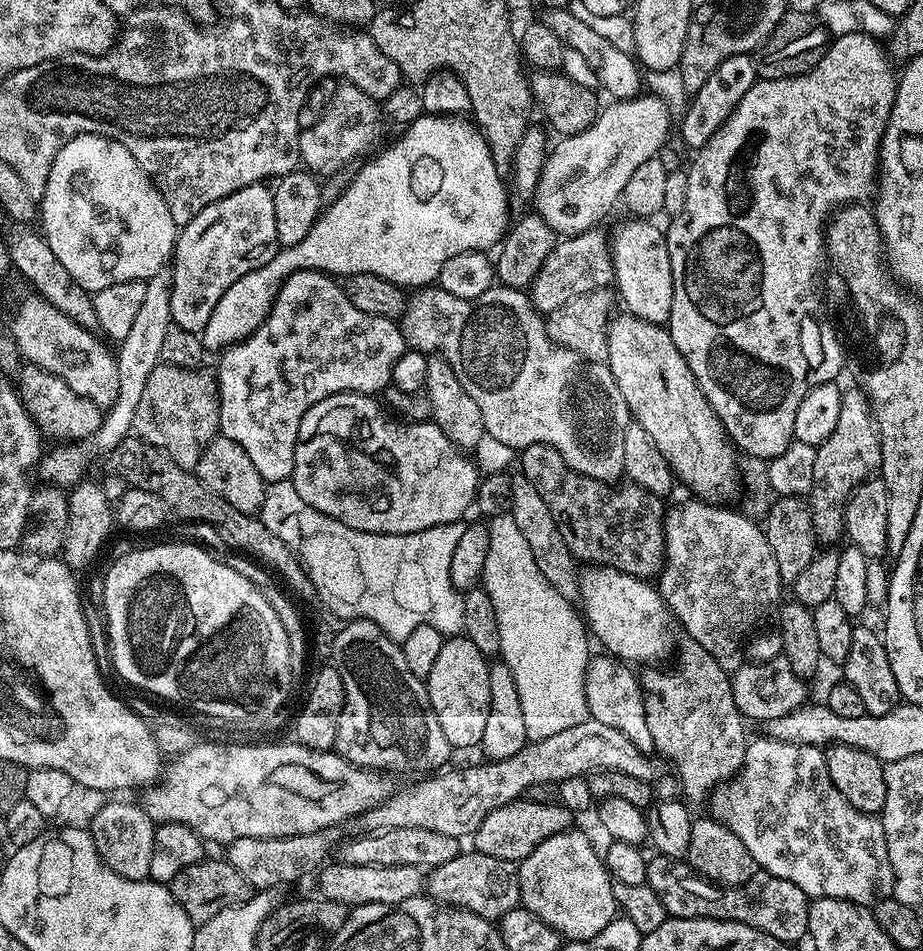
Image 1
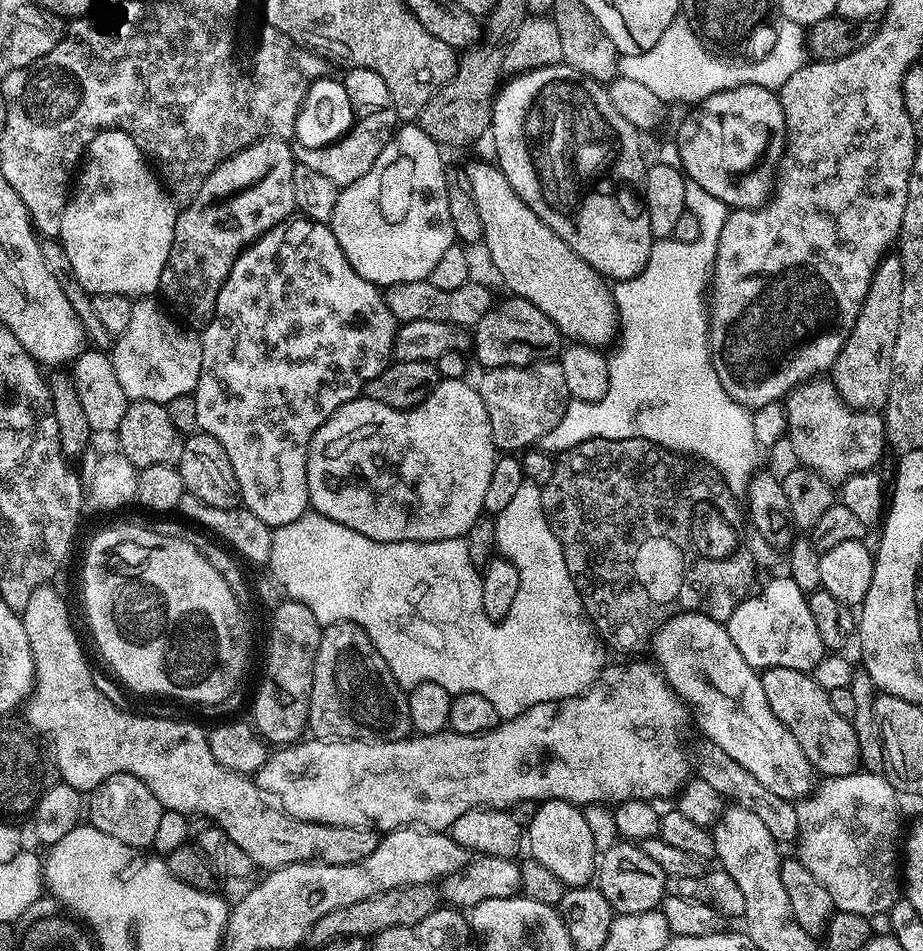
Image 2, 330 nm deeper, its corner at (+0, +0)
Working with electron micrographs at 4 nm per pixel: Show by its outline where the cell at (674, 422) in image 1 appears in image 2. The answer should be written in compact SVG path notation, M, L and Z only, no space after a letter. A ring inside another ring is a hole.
M476 160L466 168L466 175L474 206L478 206L478 218L482 218L483 247L488 247L488 256L509 288L507 291L538 306L538 310L542 310L542 314L546 314L546 318L558 326L561 337L577 344L588 344L591 348L603 349L604 344L611 345L618 336L618 317L609 281L595 272L569 244L562 242L562 238L558 238L558 234L554 234L554 230L550 230L550 226L546 226L546 222L542 222L542 218L538 218L538 214L534 214L526 202L522 202L522 198L518 198L514 186L510 186L506 174L502 174L495 163L483 164Z

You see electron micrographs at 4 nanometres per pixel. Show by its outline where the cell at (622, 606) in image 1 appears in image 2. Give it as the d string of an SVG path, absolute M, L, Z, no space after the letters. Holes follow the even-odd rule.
M701 612L671 616L656 632L650 648L656 651L655 663L668 685L689 707L698 708L695 725L697 722L713 747L729 754L738 766L750 770L778 798L799 802L813 795L818 776L812 763L802 754L802 746L794 742L794 734L770 710L757 669L749 666L739 653L721 621Z

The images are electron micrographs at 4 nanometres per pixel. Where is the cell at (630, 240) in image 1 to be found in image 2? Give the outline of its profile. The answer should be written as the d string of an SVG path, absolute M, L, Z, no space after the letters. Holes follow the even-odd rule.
M563 62L521 72L520 75L511 77L497 91L496 99L492 102L491 136L492 144L496 147L495 163L502 170L502 174L506 174L510 186L514 186L518 198L522 198L522 202L526 202L526 206L530 206L530 210L534 210L534 214L538 214L538 218L542 218L542 222L546 222L546 226L550 226L550 230L554 230L554 234L558 234L562 242L569 244L595 272L612 282L629 280L641 272L650 258L650 250L654 243L648 211L644 209L646 159L644 160L644 148L640 145L642 133L634 126L630 126L630 122L622 118L622 114L618 114L614 102L610 102L610 94L605 85L599 84L597 80L591 80L586 74L574 70Z

